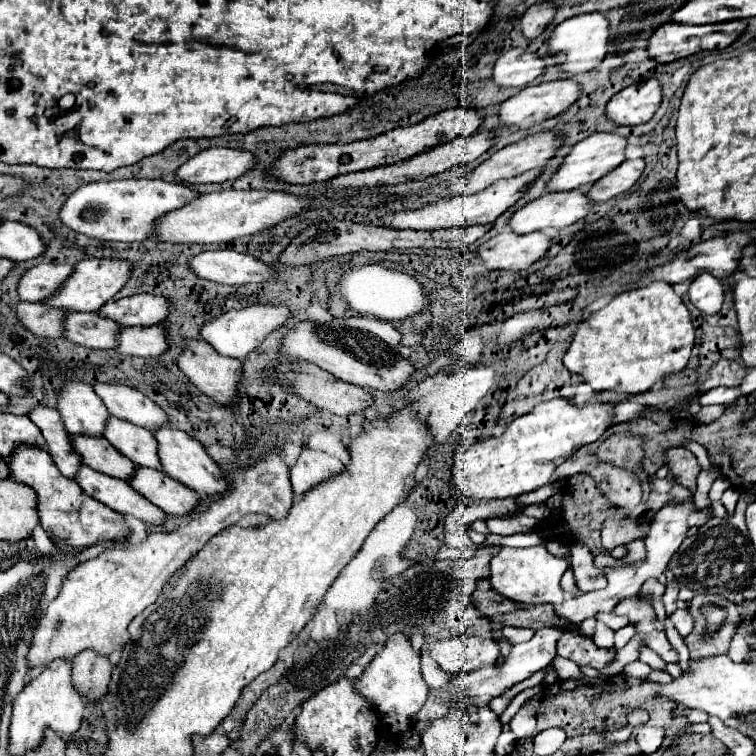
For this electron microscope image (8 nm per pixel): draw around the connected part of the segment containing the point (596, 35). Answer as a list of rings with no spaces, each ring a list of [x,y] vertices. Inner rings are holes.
[[[599,12],[579,14],[579,16],[567,18],[561,24],[553,26],[551,36],[547,40],[549,52],[551,54],[563,54],[567,58],[565,62],[557,64],[557,68],[567,72],[567,74],[579,74],[579,72],[587,72],[587,70],[597,68],[607,54],[607,42],[609,42],[607,26],[609,26],[609,22]]]

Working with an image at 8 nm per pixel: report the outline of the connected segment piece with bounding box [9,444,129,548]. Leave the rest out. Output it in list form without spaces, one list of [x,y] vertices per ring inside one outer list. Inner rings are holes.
[[[19,444],[9,456],[9,470],[11,478],[27,484],[37,494],[37,516],[43,526],[43,530],[49,534],[49,538],[55,538],[59,544],[69,548],[85,548],[99,540],[117,540],[125,538],[129,534],[127,524],[123,522],[123,516],[115,510],[107,508],[99,500],[87,496],[75,480],[65,478],[53,464],[49,452],[41,446],[25,446]]]

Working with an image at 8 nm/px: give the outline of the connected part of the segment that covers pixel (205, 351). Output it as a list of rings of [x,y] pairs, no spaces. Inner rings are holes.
[[[187,340],[183,352],[177,358],[179,370],[207,396],[215,398],[215,402],[219,404],[235,404],[235,394],[237,394],[237,382],[241,376],[241,362],[235,358],[227,358],[221,356],[219,352],[215,352],[205,340]]]

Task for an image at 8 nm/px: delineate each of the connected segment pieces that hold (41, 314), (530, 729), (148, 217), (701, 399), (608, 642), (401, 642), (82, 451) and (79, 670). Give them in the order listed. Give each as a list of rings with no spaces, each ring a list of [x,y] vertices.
[[[19,302],[17,304],[17,320],[29,330],[33,336],[39,338],[59,338],[63,332],[63,316],[65,310],[47,308],[43,304]]]
[[[521,708],[521,710],[515,714],[515,718],[509,722],[509,726],[511,726],[511,732],[513,732],[517,738],[531,736],[531,734],[535,732],[535,716],[533,716],[529,710]]]
[[[117,180],[117,182],[91,182],[75,190],[59,210],[59,220],[71,230],[113,242],[141,242],[151,236],[153,220],[169,210],[181,208],[191,202],[197,192],[185,184],[163,180]]]
[[[715,388],[715,390],[707,390],[707,392],[701,392],[697,396],[697,402],[701,406],[707,406],[707,404],[733,404],[737,398],[739,398],[739,390],[733,390],[733,388]]]
[[[597,624],[593,641],[599,648],[610,650],[614,647],[614,632],[605,624]]]
[[[401,632],[387,638],[385,646],[377,652],[377,656],[365,668],[365,672],[357,680],[355,688],[359,688],[359,692],[363,692],[363,696],[367,696],[367,700],[371,700],[375,704],[375,708],[381,714],[381,722],[387,730],[387,736],[391,740],[397,740],[399,734],[413,724],[413,718],[425,704],[427,692],[429,692],[429,686],[425,684],[425,680],[421,676],[419,652],[415,652],[409,638]]]
[[[71,436],[71,444],[81,462],[97,472],[127,480],[131,468],[135,468],[135,464],[117,452],[103,436]]]
[[[83,650],[73,658],[73,684],[89,698],[89,700],[97,700],[107,692],[107,684],[111,680],[111,672],[113,666],[109,662],[107,656],[99,656],[95,650]]]

